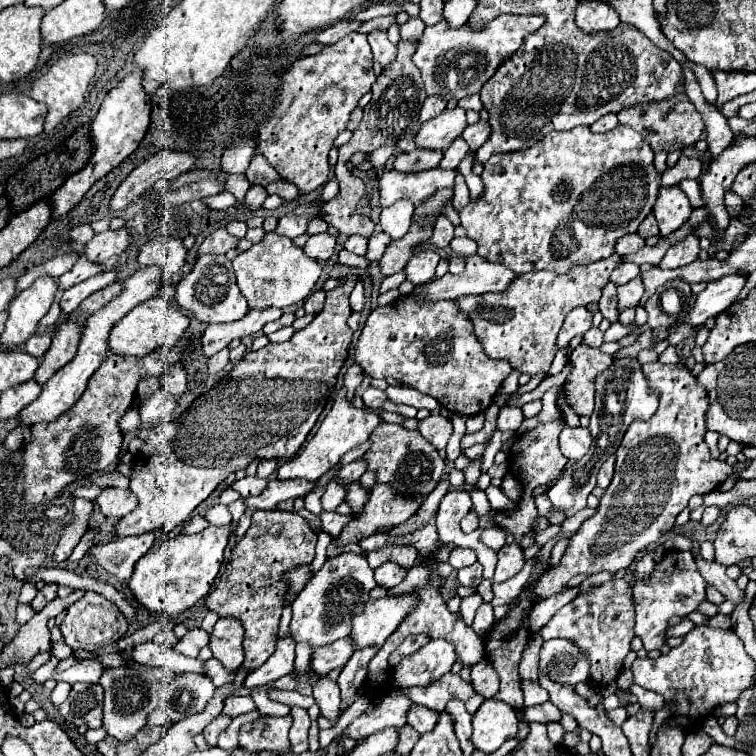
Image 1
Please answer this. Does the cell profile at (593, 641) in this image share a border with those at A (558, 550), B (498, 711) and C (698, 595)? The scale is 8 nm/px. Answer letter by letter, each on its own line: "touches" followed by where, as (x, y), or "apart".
A: apart
B: apart
C: touches (634, 609)

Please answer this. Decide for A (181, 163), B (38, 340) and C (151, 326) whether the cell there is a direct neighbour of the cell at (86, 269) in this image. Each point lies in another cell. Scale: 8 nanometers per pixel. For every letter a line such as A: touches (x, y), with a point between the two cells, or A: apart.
A: apart
B: apart
C: apart

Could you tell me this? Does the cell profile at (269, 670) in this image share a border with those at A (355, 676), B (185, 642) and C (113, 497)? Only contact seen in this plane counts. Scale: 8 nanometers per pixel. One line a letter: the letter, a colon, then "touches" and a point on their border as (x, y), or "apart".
A: apart
B: apart
C: apart

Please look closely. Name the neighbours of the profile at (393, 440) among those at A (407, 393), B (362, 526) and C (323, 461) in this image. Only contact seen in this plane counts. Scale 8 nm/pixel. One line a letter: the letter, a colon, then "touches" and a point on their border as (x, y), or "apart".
A: apart
B: touches (395, 492)
C: touches (374, 429)

